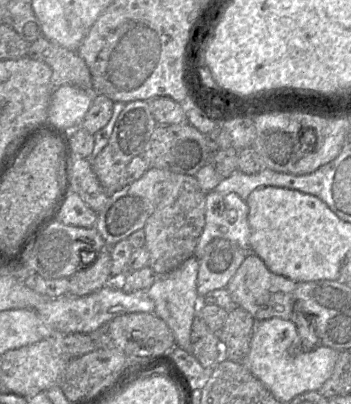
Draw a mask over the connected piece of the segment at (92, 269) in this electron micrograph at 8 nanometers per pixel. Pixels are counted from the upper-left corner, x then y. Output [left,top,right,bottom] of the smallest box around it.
[67,248,116,297]

